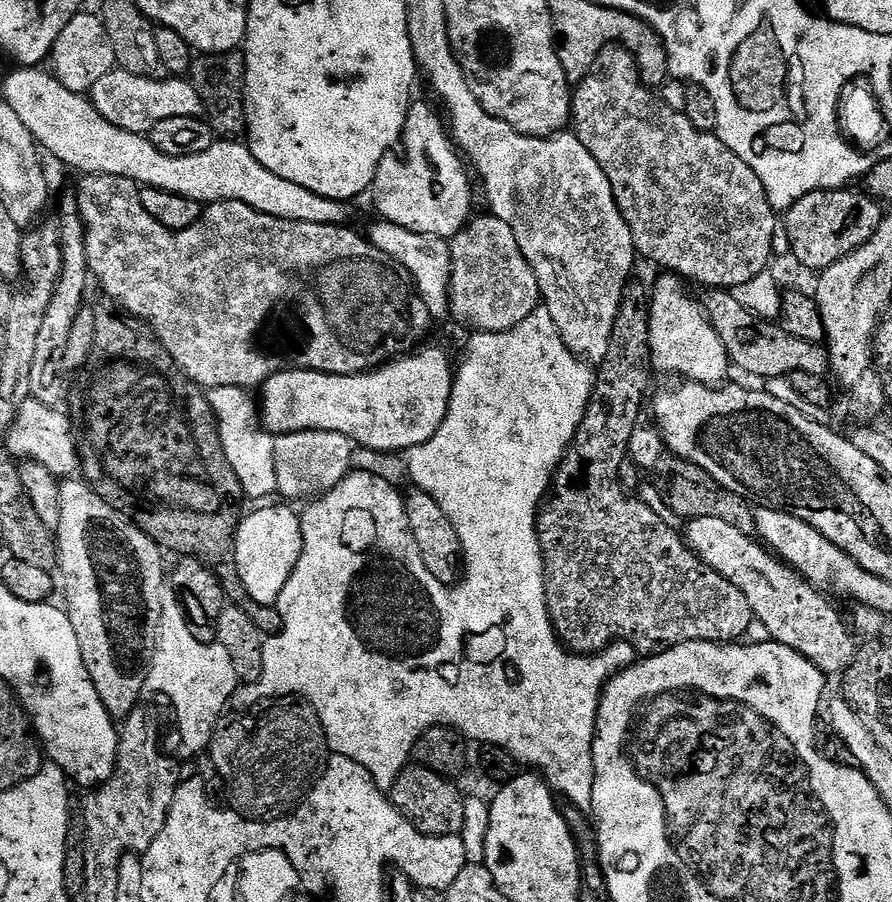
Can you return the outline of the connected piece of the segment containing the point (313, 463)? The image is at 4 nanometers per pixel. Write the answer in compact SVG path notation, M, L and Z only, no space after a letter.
M312 428L308 432L287 432L284 436L276 436L273 444L274 468L277 470L276 492L284 495L283 499L288 502L308 502L323 496L332 488L337 488L353 467L354 445L342 434Z

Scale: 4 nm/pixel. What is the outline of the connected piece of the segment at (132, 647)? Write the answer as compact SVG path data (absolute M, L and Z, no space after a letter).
M68 478L63 481L60 485L60 494L61 494L61 521L58 522L56 528L54 529L54 535L56 537L56 555L58 557L58 576L60 572L60 576L64 579L64 600L63 603L66 605L66 611L68 613L68 617L70 618L70 626L74 626L74 634L78 634L78 650L82 650L82 662L86 666L86 670L90 674L90 682L94 682L94 690L98 690L98 698L102 698L102 706L106 706L106 710L111 714L113 721L122 722L127 716L134 711L137 706L141 703L140 695L143 692L146 692L146 685L148 682L148 667L152 665L152 655L154 654L154 650L156 649L156 637L160 634L160 615L162 614L162 610L164 609L164 598L166 595L166 589L164 589L164 580L166 584L166 570L164 574L164 556L165 553L162 551L159 544L156 541L151 540L145 532L138 527L138 525L132 523L129 517L125 516L123 512L117 510L117 508L111 508L105 502L104 499L96 491L92 489L91 484L85 482L80 478Z

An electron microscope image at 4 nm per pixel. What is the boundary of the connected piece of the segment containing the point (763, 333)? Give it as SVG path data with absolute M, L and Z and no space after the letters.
M712 290L707 295L708 297L703 297L702 300L704 310L708 313L714 330L718 330L728 351L728 359L735 367L737 364L742 371L749 372L752 376L760 376L764 380L779 376L788 378L794 372L829 375L828 350L824 344L802 342L802 338L786 334L786 330L780 327L779 323L764 320L746 310L741 303L734 300L731 291Z

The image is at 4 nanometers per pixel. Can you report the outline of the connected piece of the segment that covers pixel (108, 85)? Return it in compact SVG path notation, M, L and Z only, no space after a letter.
M113 70L107 72L98 82L94 82L90 93L92 105L106 118L106 122L114 122L122 130L151 133L158 122L166 118L203 117L205 109L198 90L188 78L172 78L176 80L151 80L148 74L137 74L131 70Z

